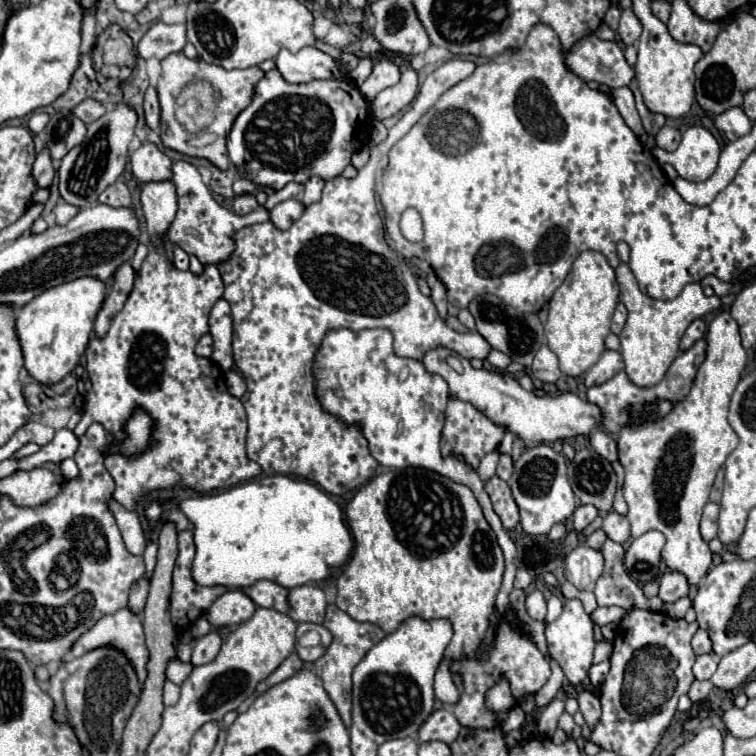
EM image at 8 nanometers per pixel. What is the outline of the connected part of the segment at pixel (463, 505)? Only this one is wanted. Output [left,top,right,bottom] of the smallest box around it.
[335,467,505,705]

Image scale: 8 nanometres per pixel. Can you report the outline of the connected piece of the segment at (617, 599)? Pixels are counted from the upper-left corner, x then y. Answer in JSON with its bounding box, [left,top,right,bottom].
[595,539,663,611]

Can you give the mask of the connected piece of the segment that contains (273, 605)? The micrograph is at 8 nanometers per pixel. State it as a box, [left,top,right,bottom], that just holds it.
[243,581,289,613]

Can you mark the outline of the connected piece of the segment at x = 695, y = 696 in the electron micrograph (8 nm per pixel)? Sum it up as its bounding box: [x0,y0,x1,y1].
[687,681,713,703]

